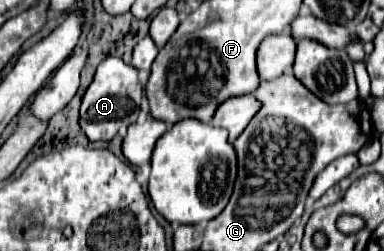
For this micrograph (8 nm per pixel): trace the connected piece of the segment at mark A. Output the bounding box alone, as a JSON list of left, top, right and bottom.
[80,57,142,141]

